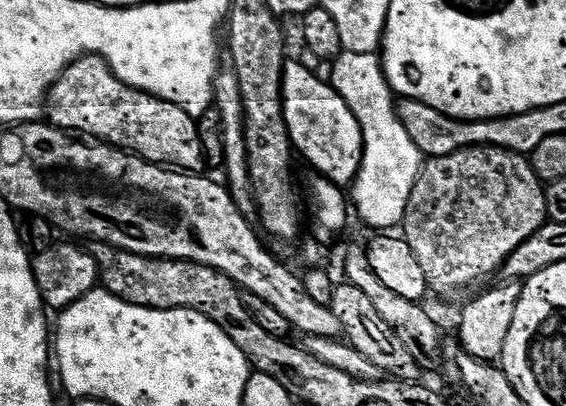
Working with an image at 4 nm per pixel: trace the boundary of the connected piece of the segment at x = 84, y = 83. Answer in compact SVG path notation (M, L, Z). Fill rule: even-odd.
M98 55L76 59L57 79L49 92L47 119L62 131L92 137L163 167L190 173L204 172L207 167L198 120L171 101L163 101L119 81L107 61Z

